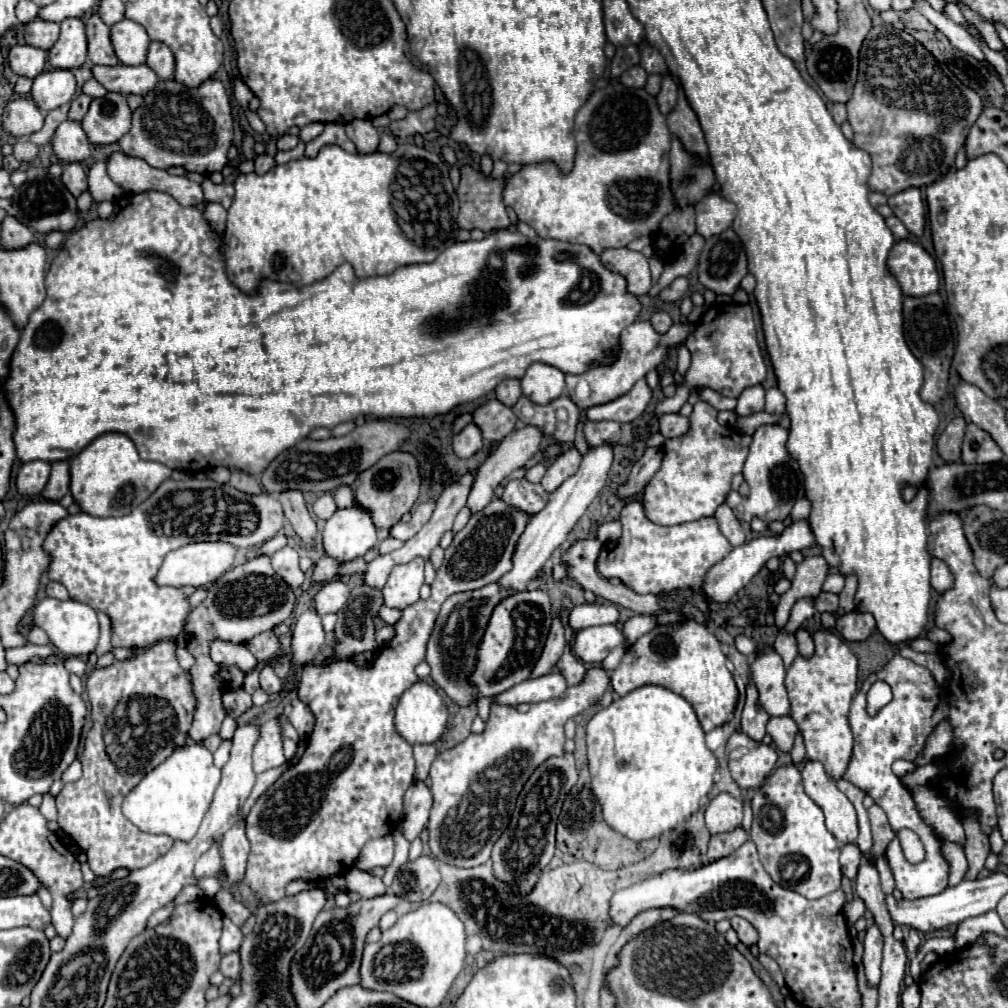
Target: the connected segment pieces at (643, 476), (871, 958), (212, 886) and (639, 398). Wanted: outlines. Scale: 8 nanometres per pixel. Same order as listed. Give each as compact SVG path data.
M652 446L646 448L642 458L634 464L634 468L632 468L632 472L628 476L628 482L618 488L620 498L632 498L632 496L640 494L644 490L644 486L650 482L650 478L660 470L662 458L664 458L662 450L652 448Z
M876 924L866 930L864 938L864 970L870 986L878 986L880 982L880 962L882 962L882 932Z
M208 878L208 880L198 880L198 886L204 890L206 896L214 896L222 888L222 882L218 878Z
M638 380L634 384L634 388L630 392L626 392L624 396L606 402L606 404L598 404L588 408L588 420L616 420L616 418L624 418L624 422L634 422L644 408L648 406L652 398L650 388L646 386L646 380Z

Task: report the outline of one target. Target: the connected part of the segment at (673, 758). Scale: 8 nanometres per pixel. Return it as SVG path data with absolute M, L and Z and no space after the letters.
M640 686L636 690L632 690L630 694L614 700L608 708L602 708L598 714L592 716L592 720L588 722L586 726L586 742L588 742L588 764L590 764L590 774L592 778L592 792L596 794L600 806L602 806L602 814L604 814L604 820L610 828L614 828L616 832L628 836L630 840L648 840L648 838L661 837L664 833L670 834L672 830L688 824L690 830L692 830L692 836L694 836L694 844L699 848L701 853L701 859L706 859L706 852L708 849L708 843L710 840L710 833L705 824L705 810L708 804L706 796L708 792L714 790L714 784L722 780L722 774L718 769L718 760L716 756L708 750L708 746L704 744L704 730L696 718L696 712L694 708L678 694L662 688L662 686Z

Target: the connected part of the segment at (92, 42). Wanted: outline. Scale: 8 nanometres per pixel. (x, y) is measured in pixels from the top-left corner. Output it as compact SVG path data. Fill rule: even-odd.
M90 16L86 22L86 34L88 34L88 62L90 64L102 64L102 66L116 66L120 64L112 40L110 40L110 26L106 26L100 16Z

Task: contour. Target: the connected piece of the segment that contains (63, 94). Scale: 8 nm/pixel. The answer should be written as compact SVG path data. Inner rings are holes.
M48 70L34 78L32 98L42 112L54 110L72 100L76 92L76 76L72 70Z

